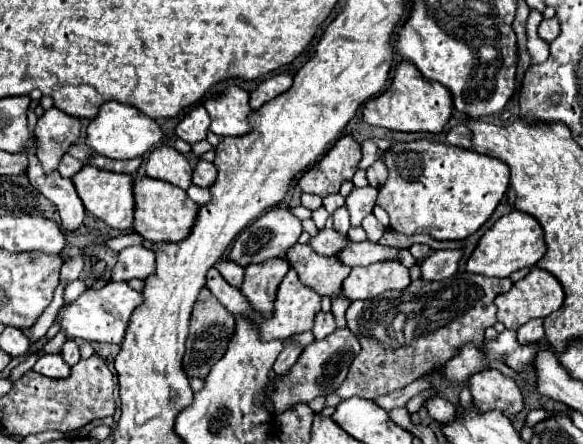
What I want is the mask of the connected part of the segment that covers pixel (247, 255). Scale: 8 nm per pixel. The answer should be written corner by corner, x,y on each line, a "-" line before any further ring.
275,207
275,209
267,211
265,215
261,215
259,219
255,219
247,229
243,229
239,233
239,237
233,241
233,245
229,249
229,259
239,263
241,267
245,267
249,263
261,263
271,257
283,257
285,251
297,243
301,233
303,233
301,221
287,207

